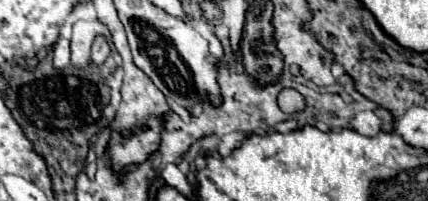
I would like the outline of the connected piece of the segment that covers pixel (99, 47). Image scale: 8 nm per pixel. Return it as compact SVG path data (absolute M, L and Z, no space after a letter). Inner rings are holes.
M99 37L99 39L95 39L95 43L93 43L93 49L91 49L91 65L101 65L107 57L109 57L109 45L107 45L107 41L103 39L103 37Z

